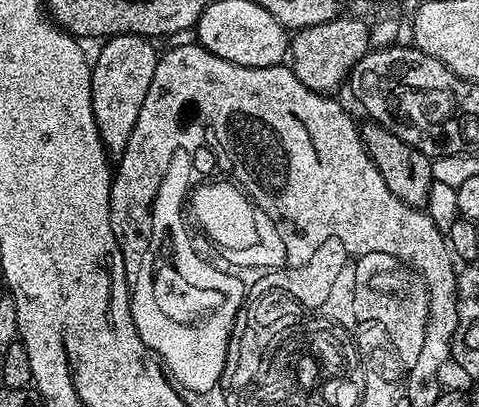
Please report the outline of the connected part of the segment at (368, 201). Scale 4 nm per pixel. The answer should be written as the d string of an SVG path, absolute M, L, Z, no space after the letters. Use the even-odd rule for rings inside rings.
M193 42L191 44L177 44L169 47L169 52L159 57L154 70L154 82L150 82L150 90L146 90L146 102L142 102L142 114L138 114L138 122L134 122L134 130L130 134L130 142L126 142L126 150L119 153L117 163L114 168L112 177L112 189L110 190L110 204L148 204L148 200L152 200L152 192L156 192L156 184L160 184L160 176L164 176L164 172L196 172L196 154L200 150L208 150L214 158L214 166L212 166L212 180L232 180L240 186L240 196L248 194L248 198L256 204L264 204L272 214L276 214L276 218L282 220L332 220L332 228L341 240L348 240L348 246L352 250L364 250L364 252L400 252L400 256L408 256L408 262L412 260L412 256L416 256L416 260L420 260L420 264L424 264L424 256L428 256L428 252L432 252L432 256L440 256L440 268L420 268L415 271L419 283L426 284L428 290L428 298L430 300L430 314L434 319L430 322L430 330L424 338L424 347L428 352L432 352L432 356L436 356L436 364L445 367L446 361L449 359L452 350L452 335L456 329L456 274L457 269L452 268L454 265L454 257L448 247L448 241L442 228L439 228L430 217L427 211L412 208L409 204L404 204L390 190L390 186L386 186L386 182L382 178L382 174L376 169L376 163L368 156L368 151L364 149L364 144L360 141L360 130L357 121L352 121L348 117L348 112L339 104L338 101L332 100L331 95L323 92L315 92L306 87L298 77L292 73L291 67L277 66L274 68L247 68L246 66L238 66L231 64L229 60L218 58L210 50L206 50L200 43ZM128 180L132 180L132 196L128 196Z

